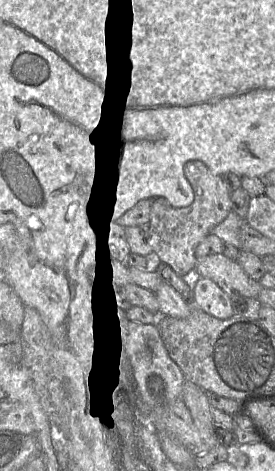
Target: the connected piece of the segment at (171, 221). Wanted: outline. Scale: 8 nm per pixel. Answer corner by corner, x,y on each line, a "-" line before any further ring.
188,161
184,166
184,174
193,188
193,203
185,207
174,207
166,198
154,198
149,222
153,256
158,262
170,266
179,276
197,266
198,244
232,211
230,189
222,176
214,174
204,162

